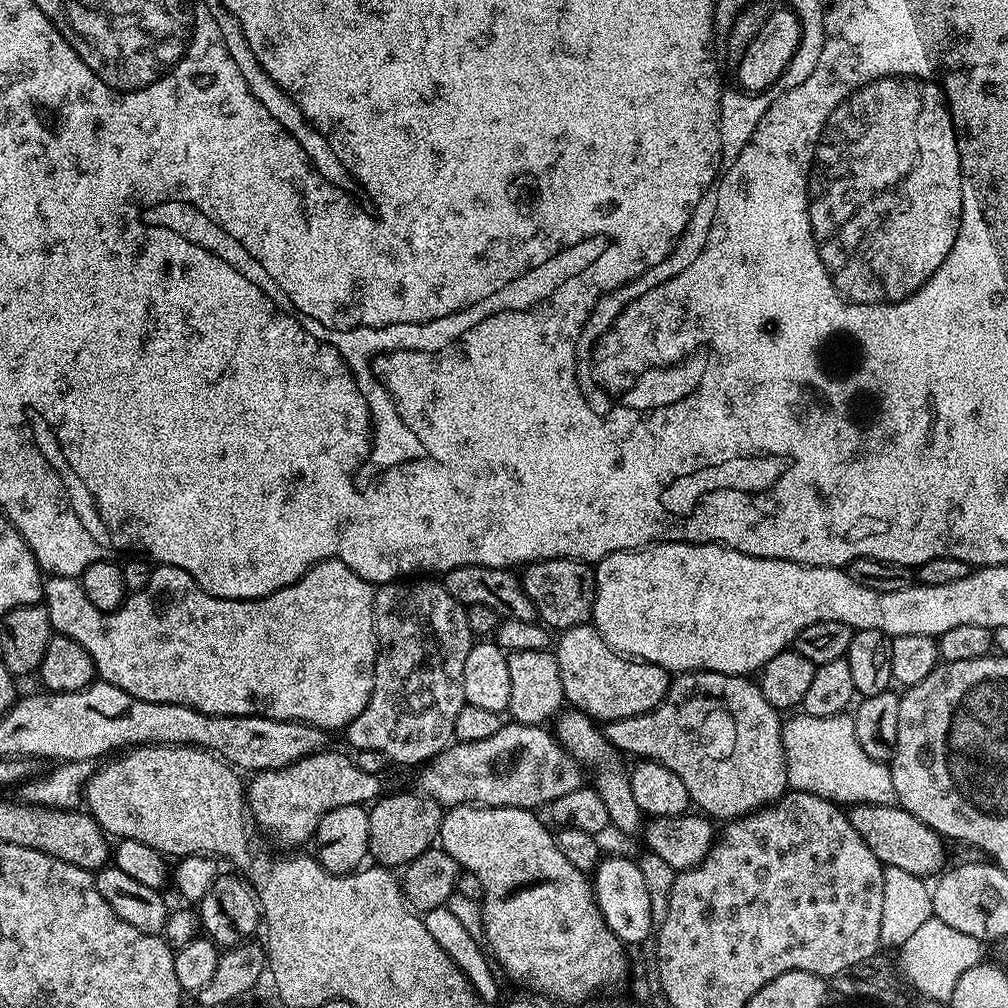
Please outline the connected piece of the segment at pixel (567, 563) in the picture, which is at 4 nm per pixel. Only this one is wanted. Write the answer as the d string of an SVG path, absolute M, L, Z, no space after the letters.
M537 560L522 572L522 583L534 602L539 623L552 630L592 624L596 597L596 573L583 560Z

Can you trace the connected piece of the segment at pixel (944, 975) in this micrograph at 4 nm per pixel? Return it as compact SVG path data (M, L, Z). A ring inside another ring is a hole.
M933 918L922 922L920 929L900 947L898 964L907 983L920 995L948 1002L951 1001L962 974L966 974L966 970L979 963L980 948L981 941L975 940L970 934L962 934L962 930L954 930L954 926L946 926L946 922Z

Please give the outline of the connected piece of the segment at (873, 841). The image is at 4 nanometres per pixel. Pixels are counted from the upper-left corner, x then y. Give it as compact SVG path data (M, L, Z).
M892 804L856 806L848 812L848 821L852 823L854 830L858 830L862 842L870 846L874 858L878 858L881 864L887 867L897 868L906 874L914 874L921 878L929 878L928 876L932 875L935 877L945 867L945 837L926 826L926 822L914 818L914 814L910 814L904 808Z

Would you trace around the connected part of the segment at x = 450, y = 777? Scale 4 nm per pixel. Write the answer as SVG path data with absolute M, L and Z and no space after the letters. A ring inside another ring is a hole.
M505 722L498 734L490 734L490 738L482 738L478 742L453 742L419 769L419 791L439 802L445 809L457 808L459 804L482 808L543 809L554 798L562 798L562 794L570 794L570 790L579 788L582 784L580 765L569 759L553 735L544 729L545 727L534 724Z

